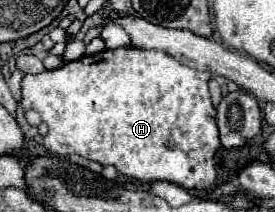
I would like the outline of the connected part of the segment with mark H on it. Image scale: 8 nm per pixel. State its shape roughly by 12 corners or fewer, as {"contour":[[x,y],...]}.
{"contour":[[122,46],[22,78],[44,146],[210,190],[210,72]]}

